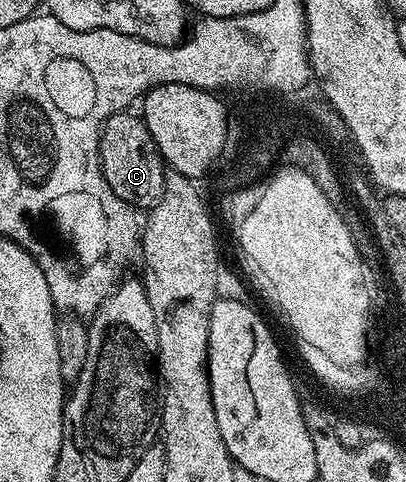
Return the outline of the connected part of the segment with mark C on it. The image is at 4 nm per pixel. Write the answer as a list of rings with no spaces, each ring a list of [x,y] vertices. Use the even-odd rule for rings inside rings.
[[[122,112],[110,116],[101,126],[97,155],[101,157],[103,176],[107,184],[111,184],[111,192],[115,192],[119,200],[134,208],[151,208],[163,196],[167,173],[165,160],[157,150],[151,132],[138,115],[136,118],[133,112]]]

